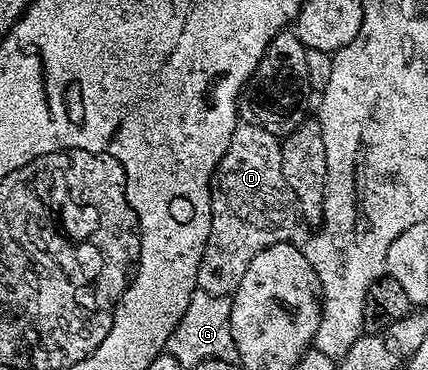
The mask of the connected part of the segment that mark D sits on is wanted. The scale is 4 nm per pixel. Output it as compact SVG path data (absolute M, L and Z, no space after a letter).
M243 122L237 123L234 134L230 134L230 146L226 146L226 154L222 154L222 162L216 164L216 170L212 174L212 217L210 218L210 234L206 238L206 246L202 250L202 262L198 262L197 289L206 294L231 297L238 286L238 282L242 282L243 276L246 275L246 269L250 267L250 261L257 254L262 254L262 250L266 250L266 246L286 244L293 239L292 235L296 232L296 216L298 220L296 196L290 190L290 186L286 186L286 178L282 178L282 150L280 149L280 140L274 134L270 134L258 126L250 126Z

